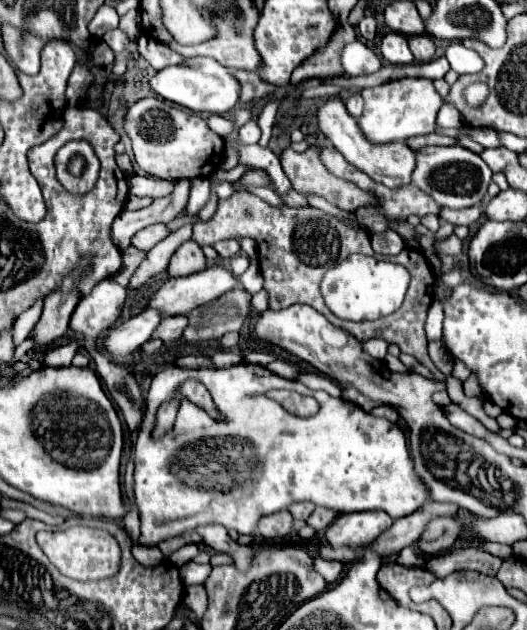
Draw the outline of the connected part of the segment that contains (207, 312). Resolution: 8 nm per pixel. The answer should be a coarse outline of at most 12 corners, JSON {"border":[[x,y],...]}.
{"border":[[235,287],[193,309],[183,339],[221,339],[241,331],[251,293]]}

